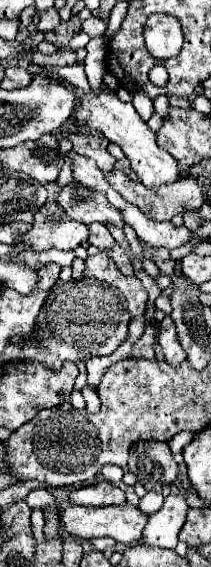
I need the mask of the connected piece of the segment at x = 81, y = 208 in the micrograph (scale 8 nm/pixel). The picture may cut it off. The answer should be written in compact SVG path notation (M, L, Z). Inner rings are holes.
M70 182L60 190L58 204L66 210L70 218L84 224L104 222L118 228L126 226L124 218L120 216L120 210L108 204L108 198L104 196L104 192L92 192L90 188L84 188L82 184L76 184L76 182Z

